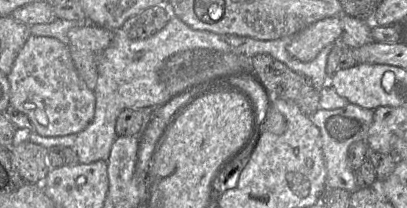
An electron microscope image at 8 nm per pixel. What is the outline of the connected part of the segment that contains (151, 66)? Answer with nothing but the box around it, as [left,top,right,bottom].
[28,17,333,164]

